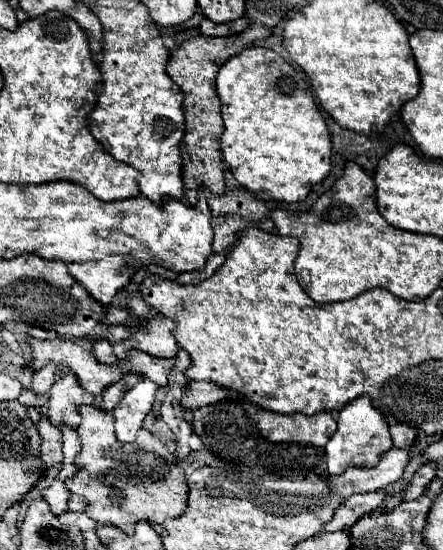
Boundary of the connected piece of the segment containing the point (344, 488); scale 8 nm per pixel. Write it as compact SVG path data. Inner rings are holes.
M408 449L386 451L376 467L350 467L338 477L326 477L330 493L340 499L348 499L354 493L376 491L402 477L408 463Z

